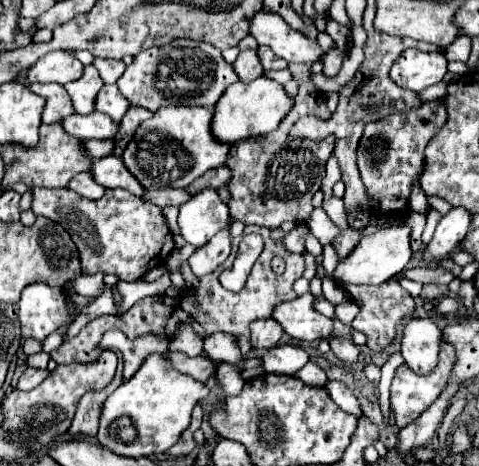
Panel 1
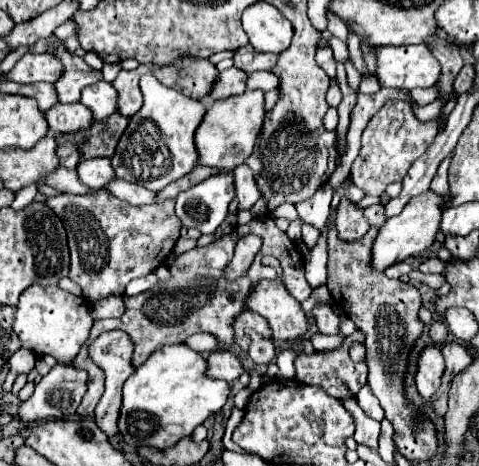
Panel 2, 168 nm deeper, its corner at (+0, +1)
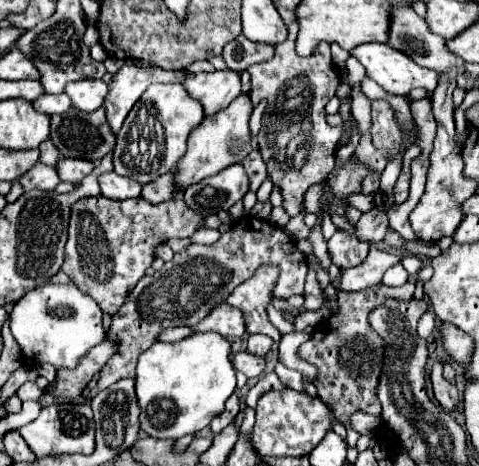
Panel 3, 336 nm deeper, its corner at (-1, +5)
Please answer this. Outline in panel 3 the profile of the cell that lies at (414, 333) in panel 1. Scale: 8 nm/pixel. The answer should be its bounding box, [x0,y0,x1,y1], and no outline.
[430,361,458,411]

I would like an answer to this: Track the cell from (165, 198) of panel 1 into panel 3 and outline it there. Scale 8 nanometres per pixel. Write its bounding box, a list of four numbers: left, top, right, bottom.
[98,171,142,199]

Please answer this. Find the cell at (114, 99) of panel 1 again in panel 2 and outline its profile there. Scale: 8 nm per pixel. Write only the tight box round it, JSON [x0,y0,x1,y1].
[81,81,117,121]

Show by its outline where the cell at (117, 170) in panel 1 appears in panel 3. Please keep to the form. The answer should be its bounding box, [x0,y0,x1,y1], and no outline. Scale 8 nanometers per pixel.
[58,159,94,183]

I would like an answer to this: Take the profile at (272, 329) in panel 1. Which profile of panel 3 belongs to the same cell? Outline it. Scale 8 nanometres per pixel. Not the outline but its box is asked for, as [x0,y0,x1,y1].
[192,303,246,339]

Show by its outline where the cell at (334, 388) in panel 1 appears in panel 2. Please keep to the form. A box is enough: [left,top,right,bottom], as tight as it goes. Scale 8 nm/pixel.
[343,401,381,449]

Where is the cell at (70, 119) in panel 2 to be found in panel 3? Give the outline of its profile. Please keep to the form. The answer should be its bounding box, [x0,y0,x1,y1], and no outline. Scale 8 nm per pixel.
[32,93,70,115]

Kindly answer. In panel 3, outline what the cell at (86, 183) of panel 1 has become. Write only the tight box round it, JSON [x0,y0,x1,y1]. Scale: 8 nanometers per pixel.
[20,163,60,191]

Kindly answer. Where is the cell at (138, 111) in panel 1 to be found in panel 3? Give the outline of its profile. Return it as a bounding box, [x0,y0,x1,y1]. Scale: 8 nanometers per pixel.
[50,107,116,161]

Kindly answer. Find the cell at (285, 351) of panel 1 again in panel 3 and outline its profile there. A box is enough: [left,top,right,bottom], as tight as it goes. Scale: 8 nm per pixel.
[248,333,274,357]

